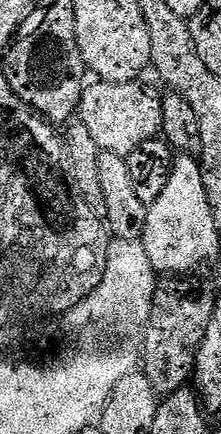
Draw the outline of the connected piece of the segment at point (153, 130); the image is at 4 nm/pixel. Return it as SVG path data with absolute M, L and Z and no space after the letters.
M93 81L80 97L78 121L90 132L94 144L105 154L131 156L140 144L152 142L161 133L161 95L151 94L146 87L134 82Z

